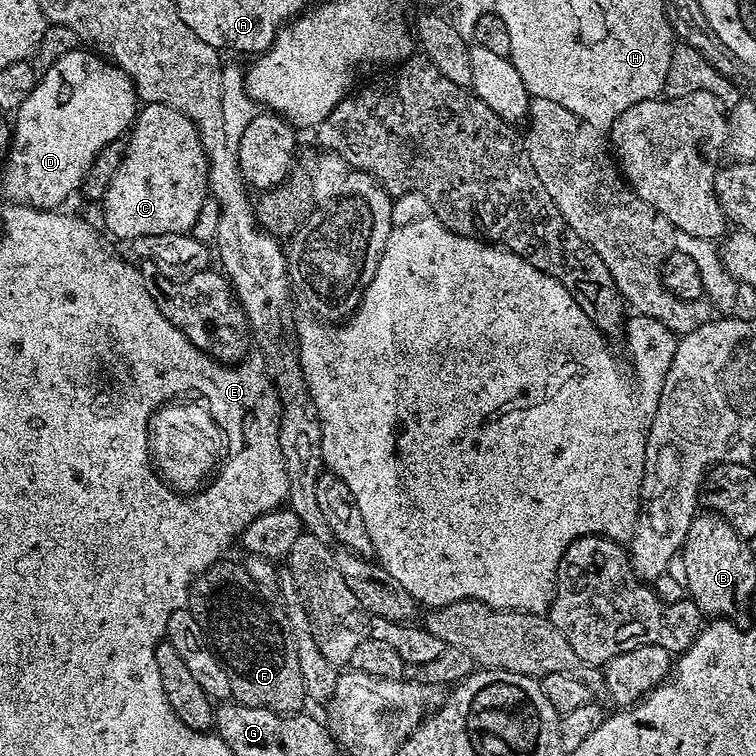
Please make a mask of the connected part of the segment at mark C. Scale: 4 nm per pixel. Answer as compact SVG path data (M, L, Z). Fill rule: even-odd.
M144 104L127 142L122 166L102 201L105 226L124 242L146 234L191 233L204 200L210 196L208 163L194 122L170 106Z

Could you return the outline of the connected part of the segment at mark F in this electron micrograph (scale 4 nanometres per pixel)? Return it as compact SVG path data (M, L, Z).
M222 558L192 584L191 595L224 596L217 604L199 609L200 624L212 651L224 664L230 678L232 700L237 704L268 708L271 712L296 714L306 704L302 666L298 662L299 647L288 641L284 624L264 604L256 600L240 600L240 596L257 595L258 589L243 563Z

